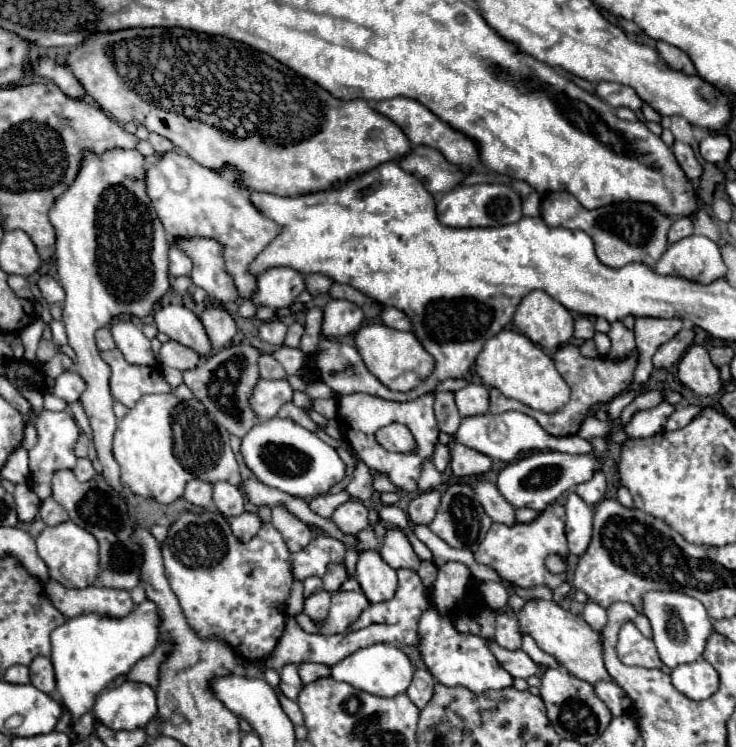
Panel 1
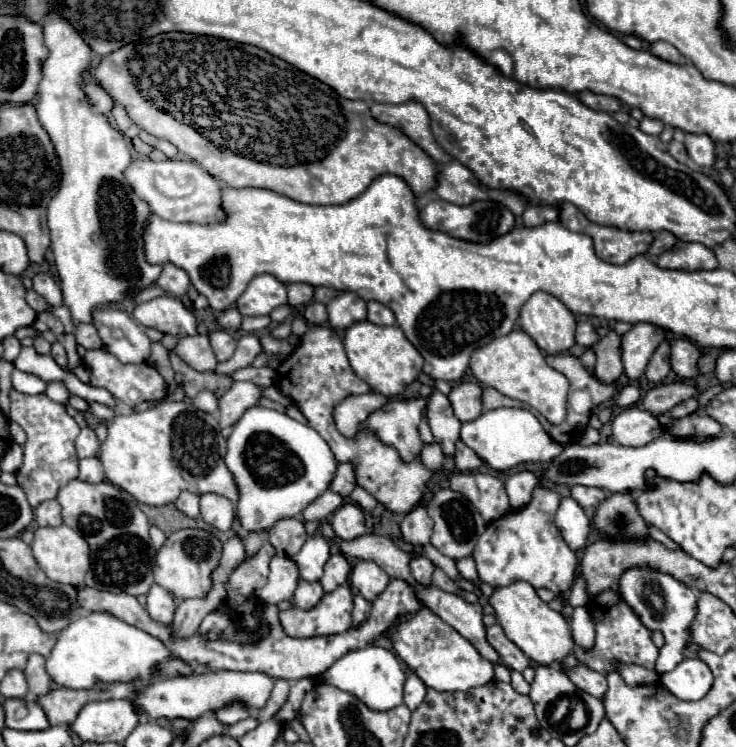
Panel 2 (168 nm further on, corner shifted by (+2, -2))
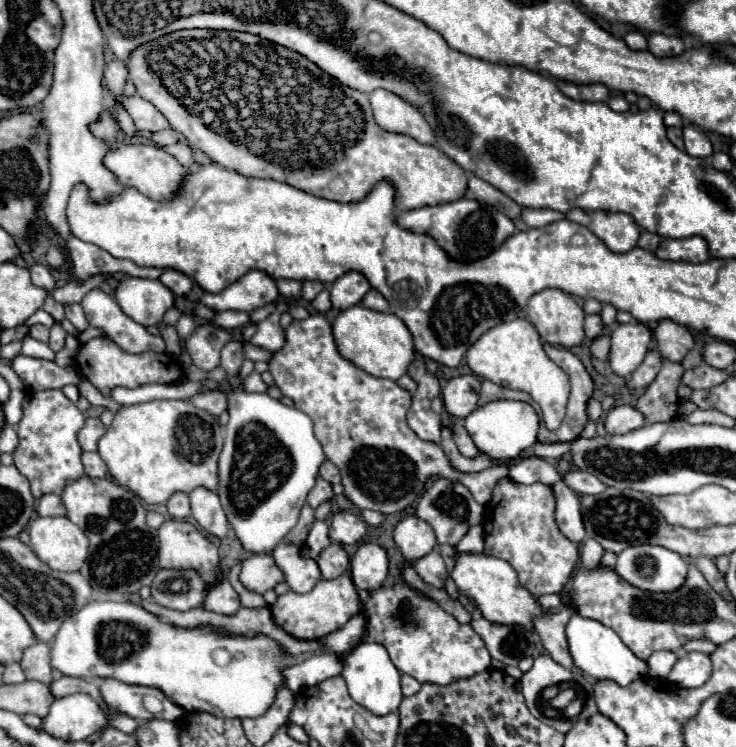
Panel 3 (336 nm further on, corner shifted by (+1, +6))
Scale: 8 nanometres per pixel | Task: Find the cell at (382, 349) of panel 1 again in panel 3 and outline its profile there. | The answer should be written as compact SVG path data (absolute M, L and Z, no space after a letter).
M362 304L342 310L332 322L332 334L340 354L376 378L398 380L408 372L408 366L416 356L414 340L398 316L392 312L374 312Z

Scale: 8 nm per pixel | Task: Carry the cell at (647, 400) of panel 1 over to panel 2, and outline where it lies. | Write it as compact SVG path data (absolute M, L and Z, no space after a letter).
M671 382L671 384L659 384L653 386L645 396L643 396L643 408L649 410L651 414L659 416L663 412L669 412L673 406L679 402L695 396L695 388L685 384L685 382Z

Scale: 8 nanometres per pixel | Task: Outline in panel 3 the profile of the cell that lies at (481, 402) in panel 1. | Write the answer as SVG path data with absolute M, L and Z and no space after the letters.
M474 374L456 376L456 378L448 380L448 384L442 390L444 408L450 416L466 418L470 412L476 410L478 394L480 394L478 376L474 376Z

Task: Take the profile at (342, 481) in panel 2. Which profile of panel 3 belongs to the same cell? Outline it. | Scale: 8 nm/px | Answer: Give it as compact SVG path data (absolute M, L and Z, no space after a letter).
M324 460L324 464L320 466L320 476L330 484L338 484L340 482L340 472L330 460Z

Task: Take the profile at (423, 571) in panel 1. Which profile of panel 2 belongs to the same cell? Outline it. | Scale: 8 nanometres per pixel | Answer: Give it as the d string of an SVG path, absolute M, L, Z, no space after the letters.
M421 608L415 616L405 618L393 630L393 648L397 656L413 668L413 672L425 682L427 688L449 692L449 690L469 690L483 686L495 678L493 664L485 660L469 640L465 640L455 628L445 624L429 608Z

